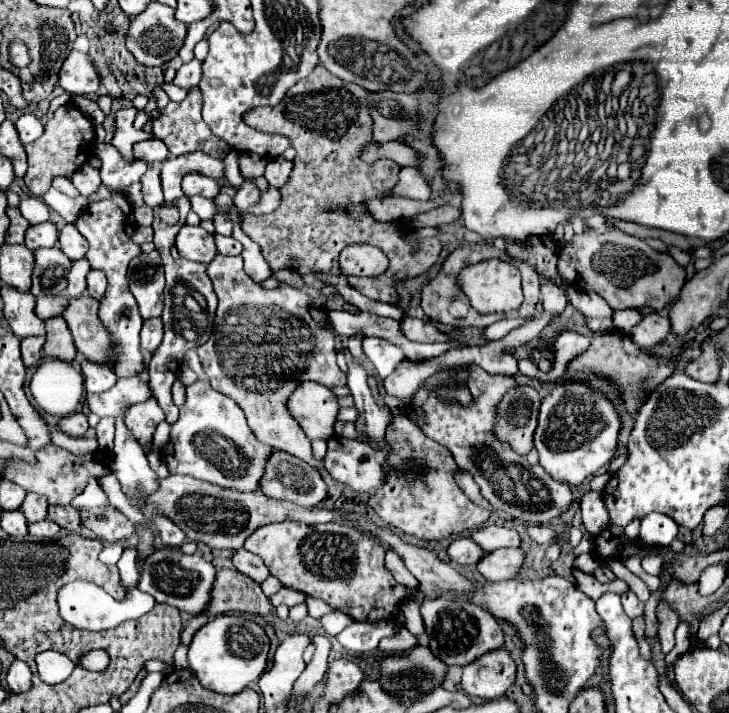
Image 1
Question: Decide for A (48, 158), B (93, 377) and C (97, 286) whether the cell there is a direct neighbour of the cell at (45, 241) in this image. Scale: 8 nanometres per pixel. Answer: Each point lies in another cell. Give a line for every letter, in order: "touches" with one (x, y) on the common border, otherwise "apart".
A: apart
B: apart
C: apart

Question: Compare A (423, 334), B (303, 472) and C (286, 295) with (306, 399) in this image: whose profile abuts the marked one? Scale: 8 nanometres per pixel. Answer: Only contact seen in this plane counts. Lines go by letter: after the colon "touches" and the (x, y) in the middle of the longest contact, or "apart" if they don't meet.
A: apart
B: apart
C: touches (288, 409)

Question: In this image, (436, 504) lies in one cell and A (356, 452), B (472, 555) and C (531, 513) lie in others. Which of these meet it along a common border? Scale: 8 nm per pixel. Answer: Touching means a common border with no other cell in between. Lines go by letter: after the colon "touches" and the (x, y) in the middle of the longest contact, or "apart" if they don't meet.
A: touches (383, 479)
B: touches (458, 536)
C: touches (438, 443)

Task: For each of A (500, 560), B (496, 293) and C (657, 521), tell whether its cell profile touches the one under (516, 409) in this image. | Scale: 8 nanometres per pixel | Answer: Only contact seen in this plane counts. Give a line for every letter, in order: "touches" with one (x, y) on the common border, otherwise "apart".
A: apart
B: apart
C: apart

